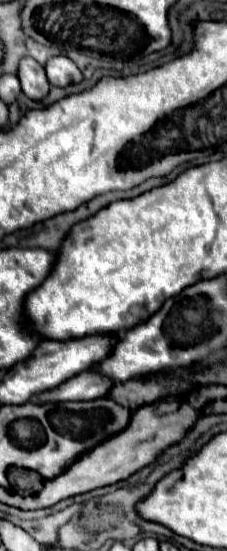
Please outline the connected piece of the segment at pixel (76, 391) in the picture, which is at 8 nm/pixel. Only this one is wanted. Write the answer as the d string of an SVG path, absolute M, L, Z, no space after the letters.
M93 369L79 373L77 377L65 381L63 385L45 391L39 395L39 403L45 401L79 401L79 399L97 399L107 395L117 381L105 381L101 373L93 373Z

